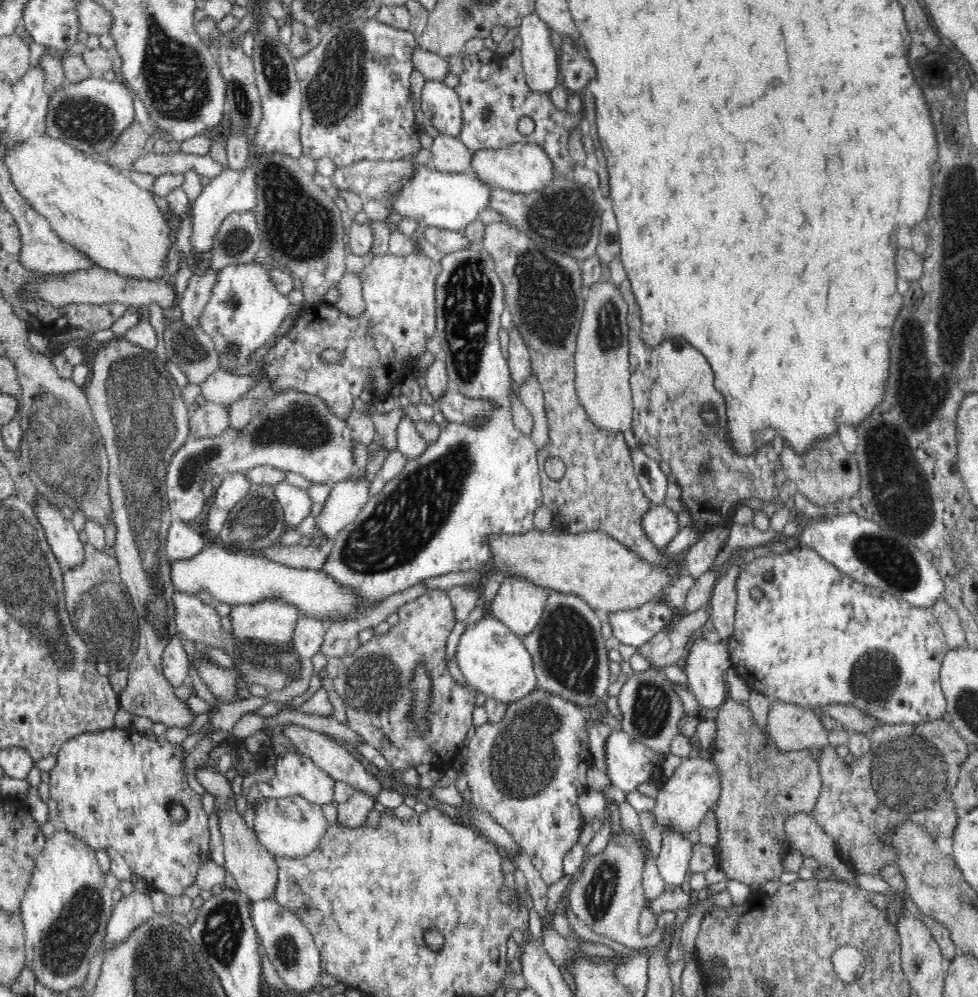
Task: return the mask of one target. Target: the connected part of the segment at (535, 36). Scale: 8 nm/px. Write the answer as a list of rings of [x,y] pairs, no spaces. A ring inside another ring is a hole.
[[[535,12],[522,18],[519,30],[526,83],[534,91],[550,94],[558,82],[557,38]]]

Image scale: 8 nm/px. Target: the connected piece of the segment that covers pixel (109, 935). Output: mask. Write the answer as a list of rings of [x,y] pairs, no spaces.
[[[134,890],[129,895],[122,896],[115,903],[107,922],[104,936],[105,950],[107,951],[120,941],[125,941],[130,932],[145,923],[154,914],[152,900],[148,892],[140,893]]]

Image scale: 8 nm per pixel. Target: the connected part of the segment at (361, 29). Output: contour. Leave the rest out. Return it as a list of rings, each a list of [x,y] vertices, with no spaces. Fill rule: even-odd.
[[[375,17],[365,19],[354,19],[352,22],[343,24],[339,27],[331,28],[323,32],[321,42],[318,43],[310,52],[296,59],[295,71],[301,88],[301,129],[300,140],[302,152],[310,158],[331,158],[336,166],[354,166],[358,162],[373,162],[388,160],[400,160],[409,154],[418,152],[422,147],[419,136],[423,132],[422,124],[416,123],[414,116],[414,103],[410,91],[410,73],[415,70],[411,59],[414,47],[417,44],[418,36],[412,35],[409,31],[396,30],[388,24],[378,21]]]

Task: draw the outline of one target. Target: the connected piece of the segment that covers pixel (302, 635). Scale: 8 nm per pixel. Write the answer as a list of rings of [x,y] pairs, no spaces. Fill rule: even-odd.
[[[310,617],[297,620],[293,632],[293,646],[301,658],[312,658],[318,654],[325,635],[326,624]]]

